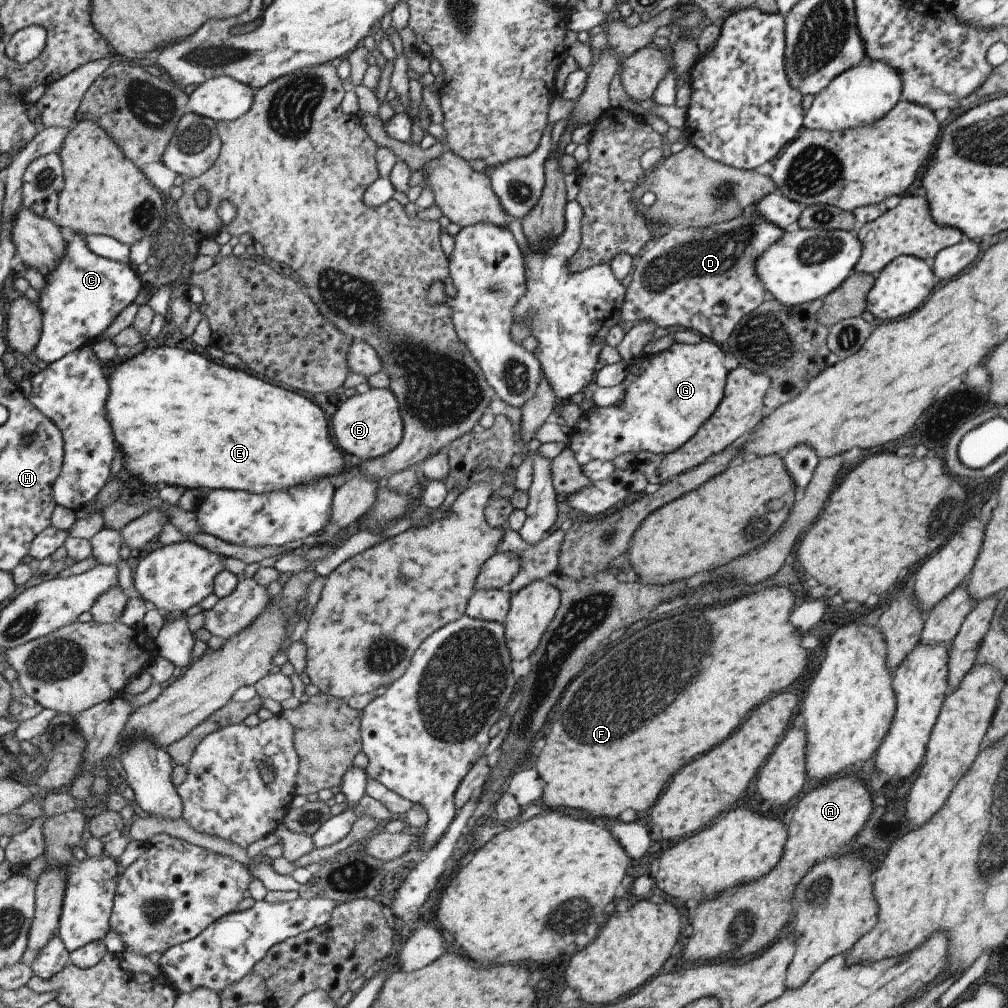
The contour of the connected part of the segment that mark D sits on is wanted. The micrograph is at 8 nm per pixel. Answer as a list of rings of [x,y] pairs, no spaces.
[[[754,206],[753,208],[747,207],[737,217],[725,221],[724,223],[699,228],[689,227],[679,230],[669,229],[666,234],[660,235],[660,238],[657,238],[646,246],[645,252],[634,259],[632,269],[629,272],[631,282],[629,282],[629,285],[625,289],[626,293],[624,294],[624,301],[621,307],[622,325],[624,326],[627,324],[626,322],[649,321],[650,323],[653,323],[655,327],[661,326],[671,328],[671,326],[681,326],[681,328],[686,328],[689,331],[698,334],[703,339],[709,339],[716,345],[723,346],[723,343],[727,340],[727,337],[731,334],[731,331],[735,328],[737,322],[739,322],[739,320],[741,320],[741,318],[743,318],[750,310],[759,306],[763,300],[766,300],[766,291],[757,280],[754,273],[754,262],[763,250],[781,236],[783,230],[783,227],[779,228],[779,225],[775,225],[773,222],[760,217],[754,210]]]

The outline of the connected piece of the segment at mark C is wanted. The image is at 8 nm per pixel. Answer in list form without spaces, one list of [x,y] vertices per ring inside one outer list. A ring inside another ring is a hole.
[[[73,231],[65,233],[65,238],[66,253],[50,273],[43,275],[45,284],[38,298],[43,328],[34,352],[49,363],[99,338],[115,318],[135,302],[141,289],[146,289],[133,265],[95,254],[86,238]]]

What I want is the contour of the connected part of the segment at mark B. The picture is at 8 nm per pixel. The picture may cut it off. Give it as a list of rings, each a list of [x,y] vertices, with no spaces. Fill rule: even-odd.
[[[370,388],[347,398],[332,415],[331,434],[335,448],[345,456],[366,461],[387,454],[397,446],[402,435],[402,420],[395,395],[387,388]]]

